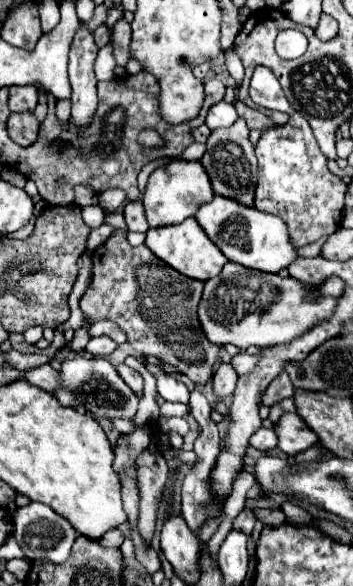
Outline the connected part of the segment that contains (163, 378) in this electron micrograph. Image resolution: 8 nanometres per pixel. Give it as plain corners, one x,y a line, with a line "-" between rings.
148,363
146,367
148,367
148,371
150,371
150,373
156,377
156,381
158,381
158,395
166,401
180,401
180,403
188,403
190,391
188,391
188,387
186,387
182,381
178,381
176,377
172,377
172,375
164,373
158,365

